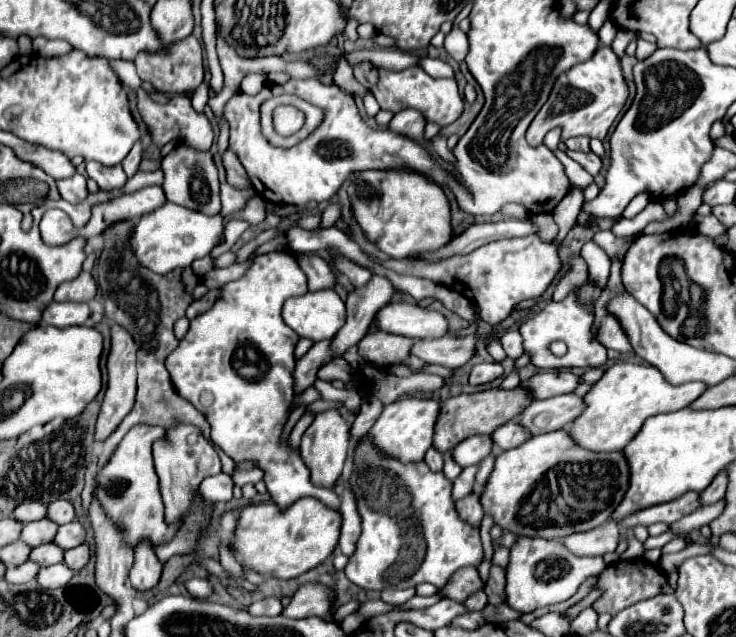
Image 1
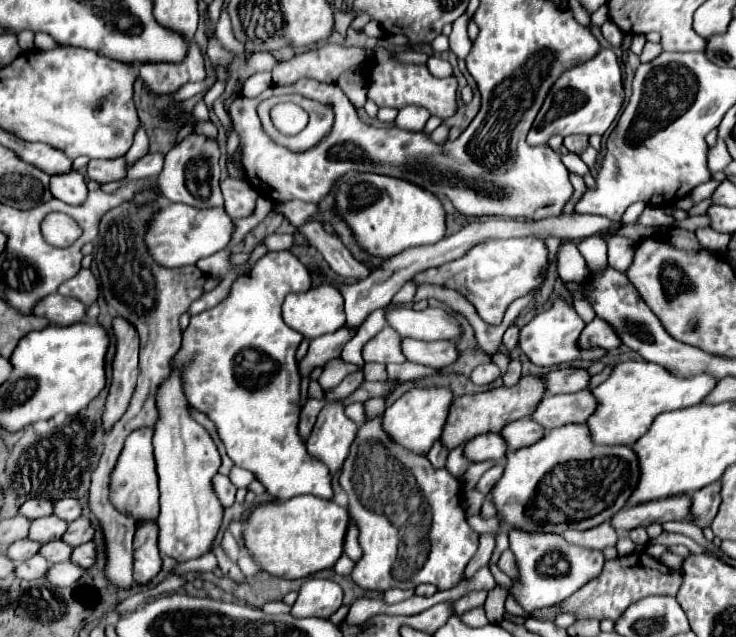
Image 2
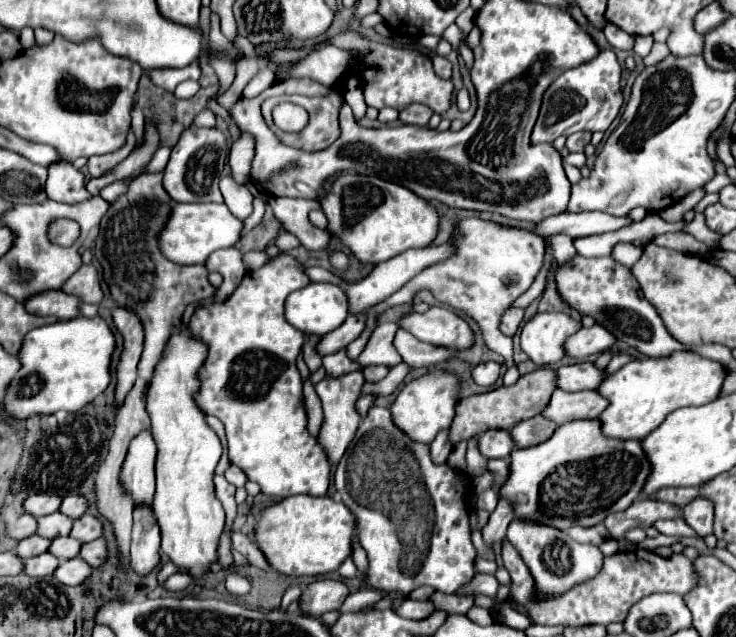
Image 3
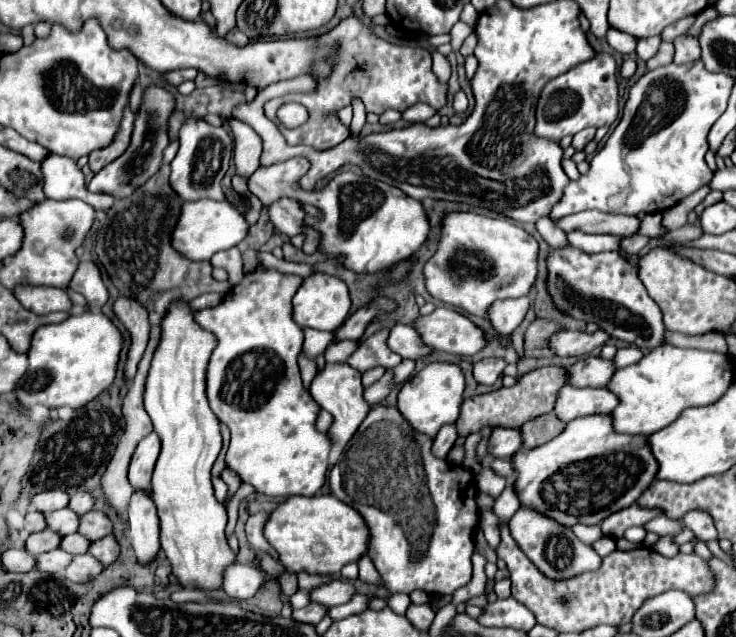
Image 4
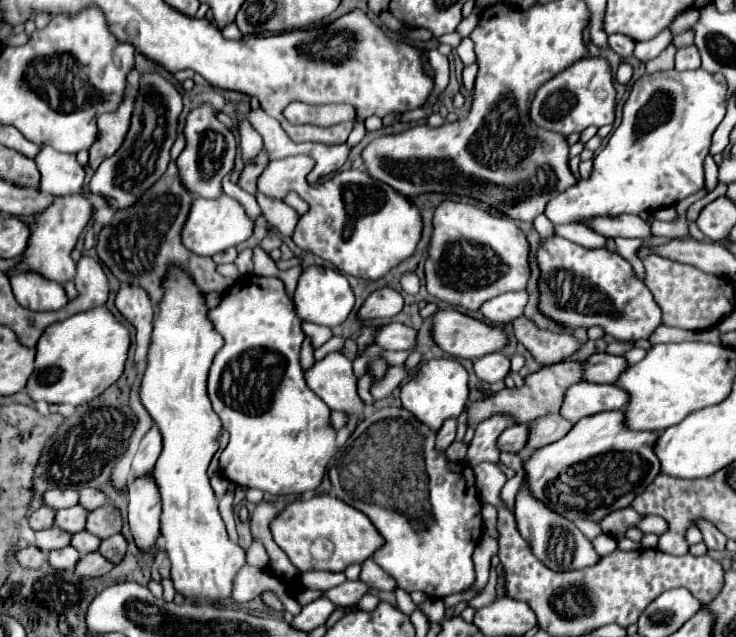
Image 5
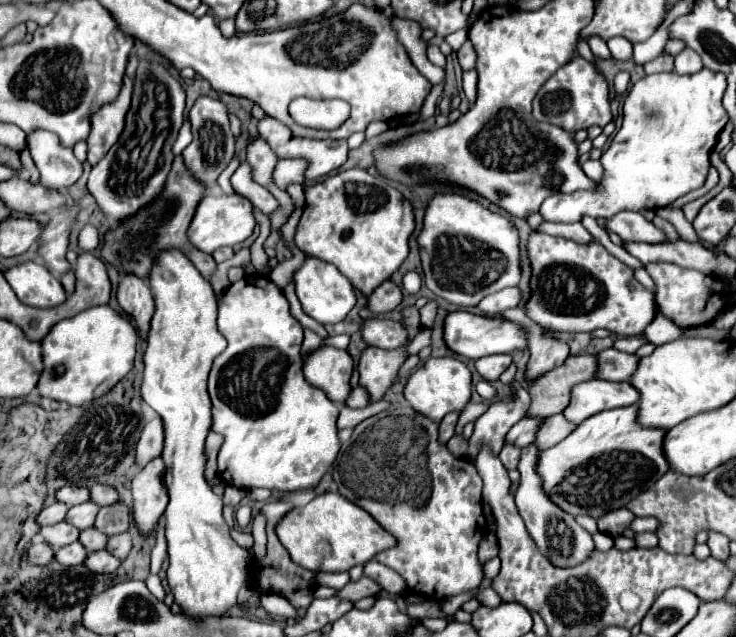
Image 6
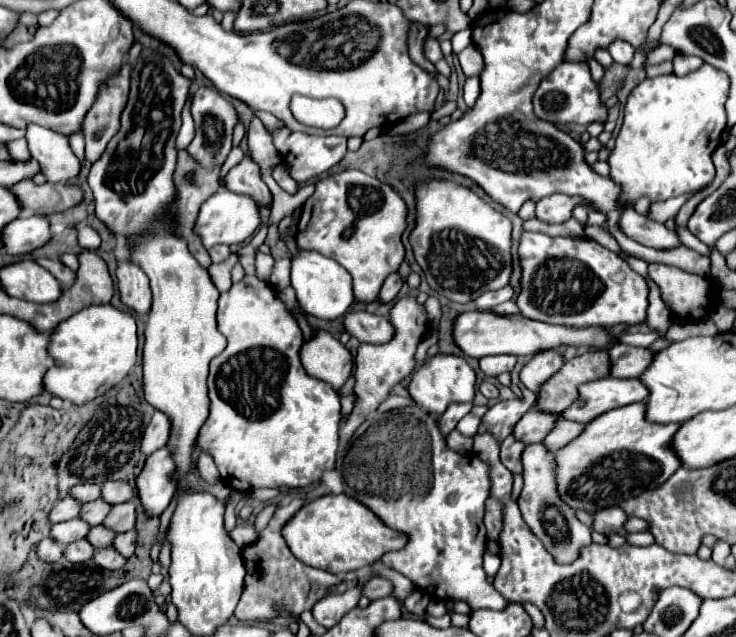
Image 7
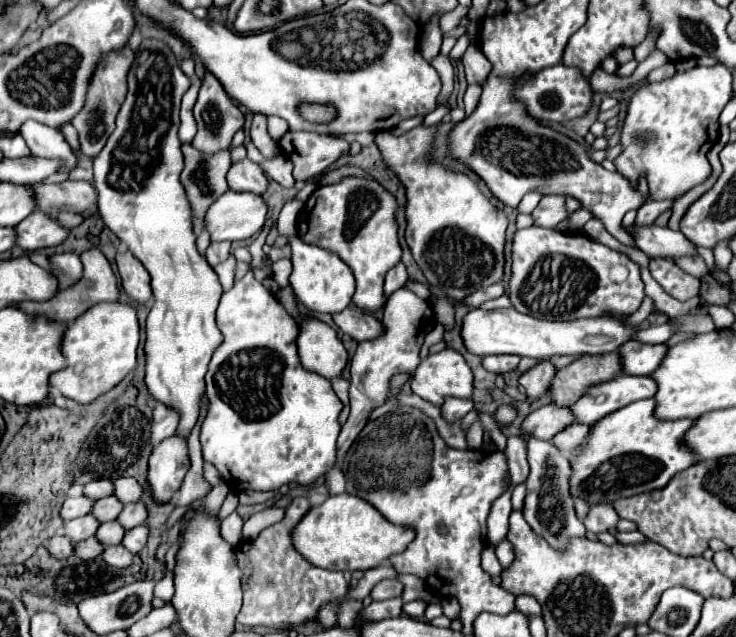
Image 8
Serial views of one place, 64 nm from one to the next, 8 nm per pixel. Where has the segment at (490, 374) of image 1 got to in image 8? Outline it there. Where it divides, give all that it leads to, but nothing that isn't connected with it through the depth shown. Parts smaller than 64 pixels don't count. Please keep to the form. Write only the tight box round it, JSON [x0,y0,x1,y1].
[482,356,520,374]

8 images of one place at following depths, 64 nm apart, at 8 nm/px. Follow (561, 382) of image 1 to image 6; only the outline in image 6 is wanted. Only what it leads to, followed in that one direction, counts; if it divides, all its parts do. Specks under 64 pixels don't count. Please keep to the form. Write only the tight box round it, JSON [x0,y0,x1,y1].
[596,348,638,382]

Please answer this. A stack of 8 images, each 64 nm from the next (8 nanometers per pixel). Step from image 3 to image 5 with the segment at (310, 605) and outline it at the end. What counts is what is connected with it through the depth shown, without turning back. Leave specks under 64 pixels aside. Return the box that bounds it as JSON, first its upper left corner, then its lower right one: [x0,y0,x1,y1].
[322,580,370,606]

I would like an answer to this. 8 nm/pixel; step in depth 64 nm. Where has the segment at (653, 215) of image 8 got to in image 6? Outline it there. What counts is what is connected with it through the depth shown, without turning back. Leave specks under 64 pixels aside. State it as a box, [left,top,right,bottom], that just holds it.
[672,166,718,208]

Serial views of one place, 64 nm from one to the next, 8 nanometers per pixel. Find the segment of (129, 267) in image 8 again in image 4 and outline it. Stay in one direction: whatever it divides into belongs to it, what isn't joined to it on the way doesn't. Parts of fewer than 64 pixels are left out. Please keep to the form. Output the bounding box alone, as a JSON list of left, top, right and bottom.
[114,296,148,380]

